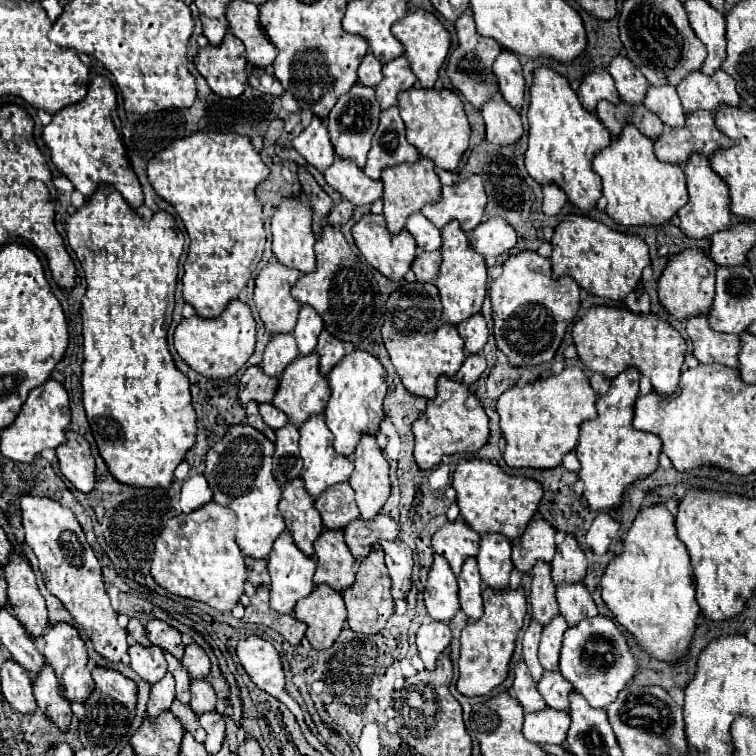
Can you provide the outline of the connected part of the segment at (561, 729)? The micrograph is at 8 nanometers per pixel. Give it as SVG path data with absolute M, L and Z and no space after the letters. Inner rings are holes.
M545 707L539 713L525 713L523 735L537 745L545 743L561 745L565 741L569 723L571 723L569 713L559 713L559 709Z

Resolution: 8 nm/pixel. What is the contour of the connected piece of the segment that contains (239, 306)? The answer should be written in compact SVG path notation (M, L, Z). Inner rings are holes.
M233 299L217 319L193 315L183 319L173 335L175 349L195 371L213 379L227 379L235 375L251 357L255 349L255 319L245 301Z

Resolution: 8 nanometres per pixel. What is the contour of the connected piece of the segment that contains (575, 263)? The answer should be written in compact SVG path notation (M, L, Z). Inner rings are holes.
M569 213L565 223L555 227L553 235L553 275L571 275L579 287L587 289L593 295L609 299L625 299L629 291L639 287L641 271L649 265L647 243L637 235L627 235L599 223L597 219Z

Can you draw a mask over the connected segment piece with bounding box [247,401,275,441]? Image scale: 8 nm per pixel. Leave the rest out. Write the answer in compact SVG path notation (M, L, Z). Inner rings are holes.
M249 401L247 403L247 423L253 425L255 429L259 429L261 433L265 433L271 441L275 439L275 431L267 429L267 425L263 425L263 419L259 417L259 403L257 401Z

